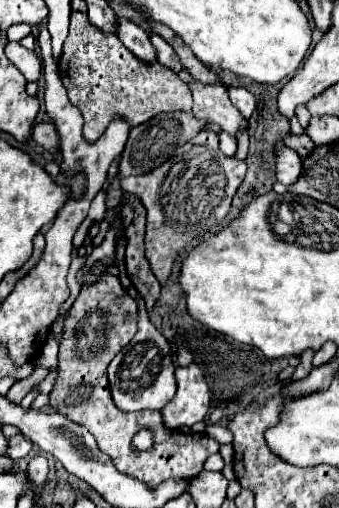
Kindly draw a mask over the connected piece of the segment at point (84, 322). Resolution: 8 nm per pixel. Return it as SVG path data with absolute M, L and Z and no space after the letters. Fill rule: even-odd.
M104 274L92 287L84 287L78 299L72 303L62 327L58 377L50 391L50 407L74 423L84 425L96 437L100 451L112 459L118 471L134 475L150 485L162 483L168 477L194 479L200 475L208 455L218 453L218 441L210 439L206 433L184 435L182 431L166 429L158 411L124 413L112 401L106 367L116 357L116 353L136 335L136 323L136 301L124 293L118 277ZM142 429L152 433L152 449L134 451L132 437Z

